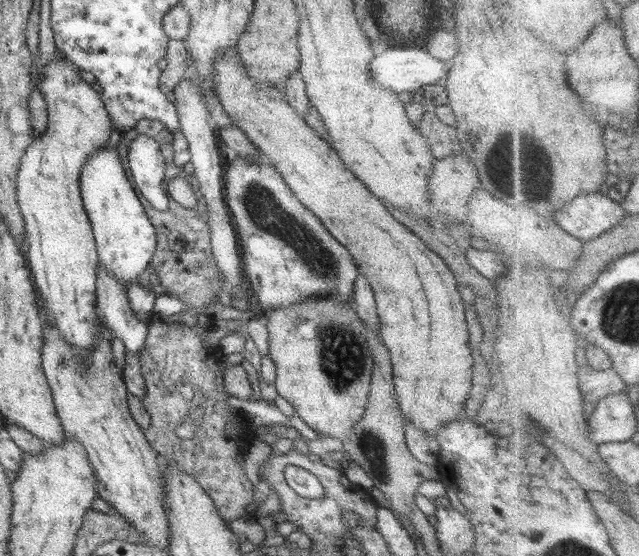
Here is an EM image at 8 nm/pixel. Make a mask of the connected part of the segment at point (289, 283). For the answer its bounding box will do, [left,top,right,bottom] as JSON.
[224,156,360,311]

